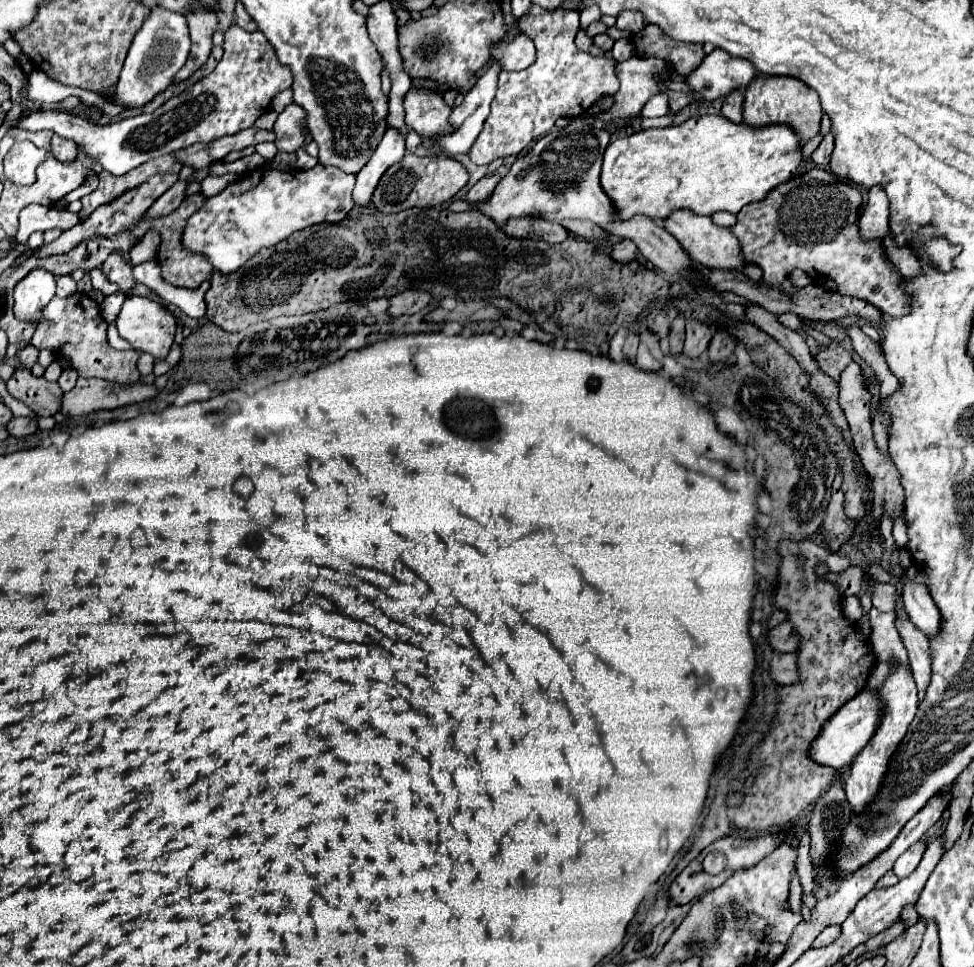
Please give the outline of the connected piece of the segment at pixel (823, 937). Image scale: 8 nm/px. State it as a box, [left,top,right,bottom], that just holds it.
[813,925,841,947]

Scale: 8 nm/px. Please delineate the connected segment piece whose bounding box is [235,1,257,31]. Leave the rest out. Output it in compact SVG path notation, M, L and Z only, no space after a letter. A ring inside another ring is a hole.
M237 1L237 5L235 5L235 23L237 23L241 29L245 29L245 31L257 31L255 21L249 17L249 13L247 13L245 7L241 5L241 1Z

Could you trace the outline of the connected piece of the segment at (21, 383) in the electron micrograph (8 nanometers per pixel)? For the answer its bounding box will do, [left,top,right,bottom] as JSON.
[6,369,61,415]

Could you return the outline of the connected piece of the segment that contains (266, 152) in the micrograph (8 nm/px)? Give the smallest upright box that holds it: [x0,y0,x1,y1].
[255,142,277,162]

